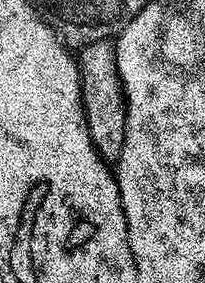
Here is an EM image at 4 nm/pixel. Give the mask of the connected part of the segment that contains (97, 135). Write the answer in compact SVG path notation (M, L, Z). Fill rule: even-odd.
M102 39L86 44L78 52L77 62L83 80L83 112L89 129L89 137L104 161L118 160L121 145L125 141L125 117L127 109L123 97L123 82L119 79L114 42Z

